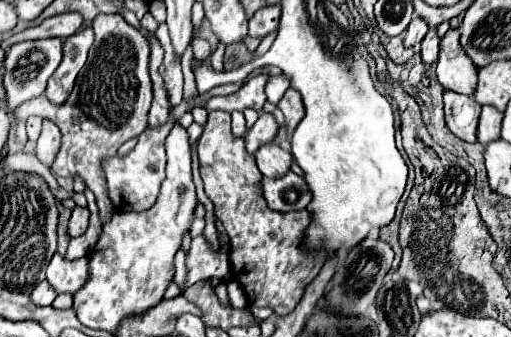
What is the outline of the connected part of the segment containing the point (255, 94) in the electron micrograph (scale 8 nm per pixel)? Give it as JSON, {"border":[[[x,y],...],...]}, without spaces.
{"border":[[[265,74],[259,76],[251,76],[247,80],[247,84],[241,86],[239,92],[235,92],[233,96],[219,96],[219,98],[211,98],[207,102],[207,110],[225,110],[225,112],[233,112],[233,110],[245,110],[245,108],[253,108],[257,112],[263,112],[263,104],[267,102],[267,96],[263,92],[267,82]]]}

